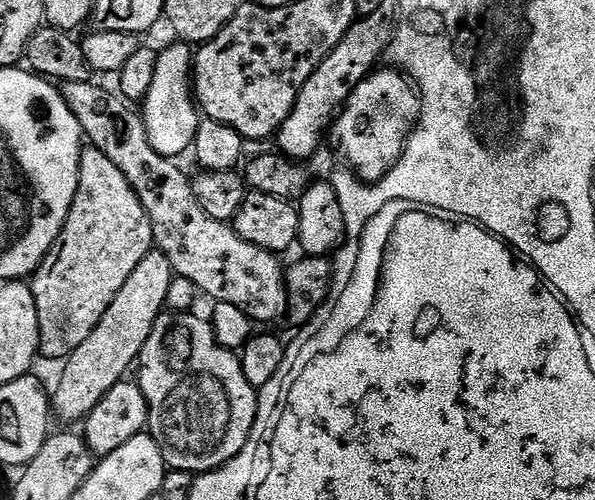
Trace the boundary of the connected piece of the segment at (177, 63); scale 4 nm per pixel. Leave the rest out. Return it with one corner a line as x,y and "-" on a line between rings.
175,42
169,48
159,49
156,66
152,70
150,91
142,101
142,119
145,134
149,142
158,150
158,154
180,158
192,146
192,139
200,125
197,105
190,91
190,77
194,72
194,52
189,45

